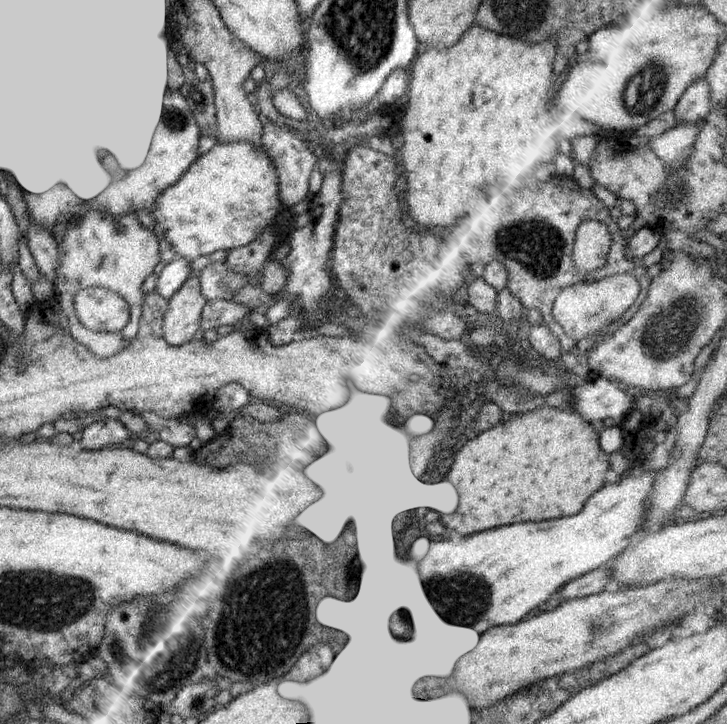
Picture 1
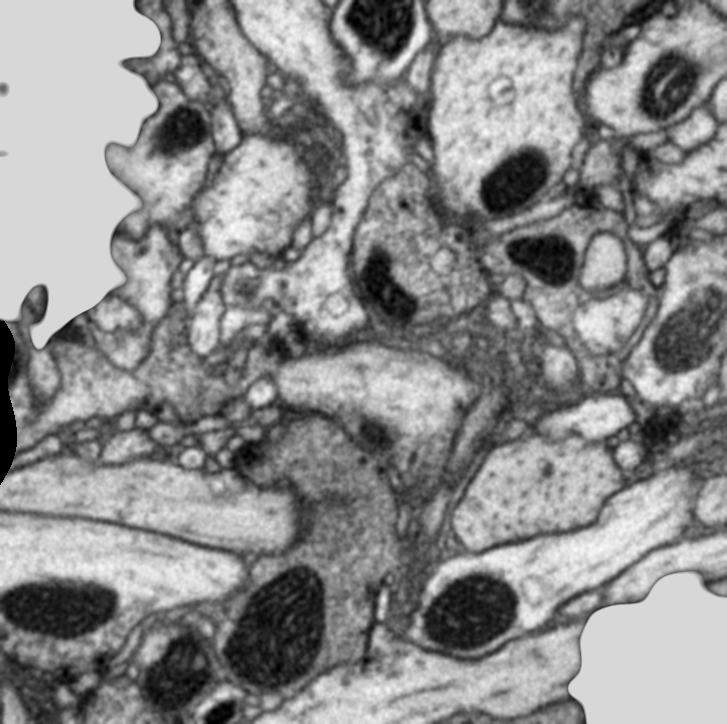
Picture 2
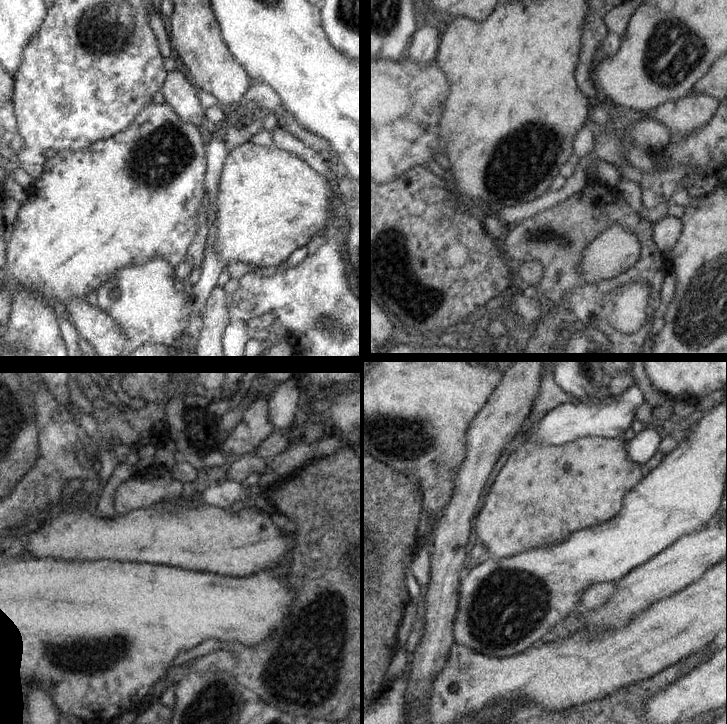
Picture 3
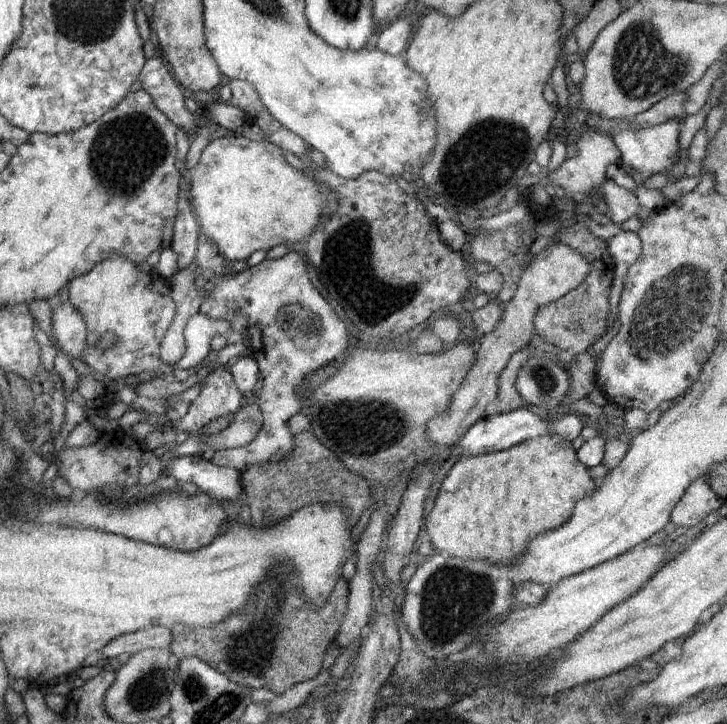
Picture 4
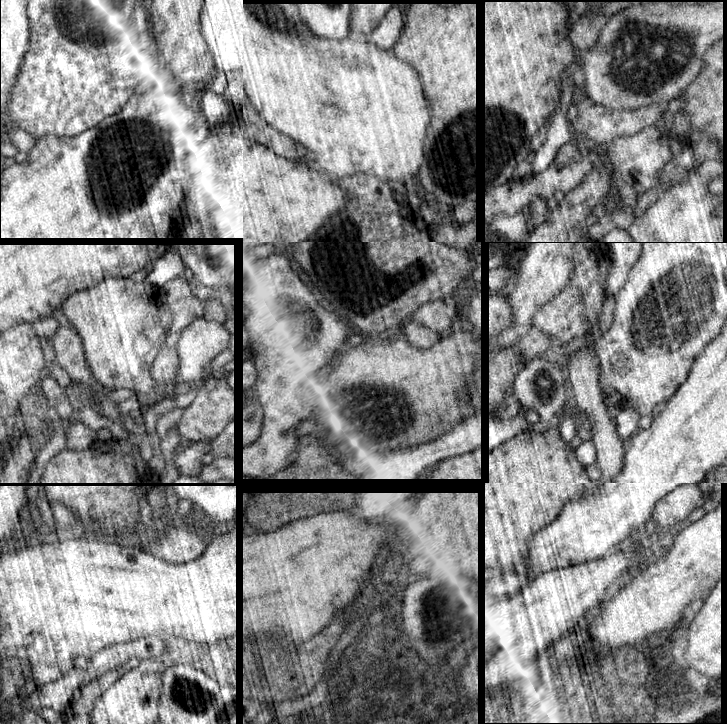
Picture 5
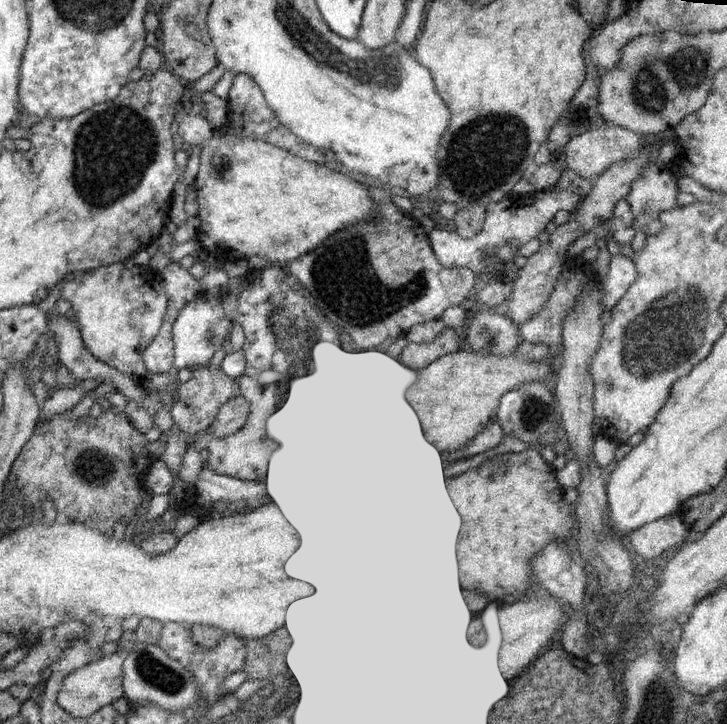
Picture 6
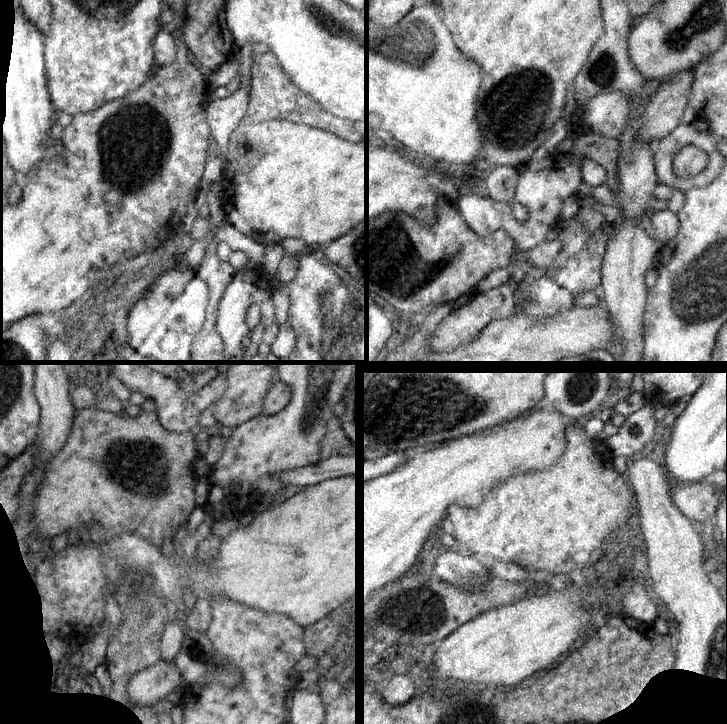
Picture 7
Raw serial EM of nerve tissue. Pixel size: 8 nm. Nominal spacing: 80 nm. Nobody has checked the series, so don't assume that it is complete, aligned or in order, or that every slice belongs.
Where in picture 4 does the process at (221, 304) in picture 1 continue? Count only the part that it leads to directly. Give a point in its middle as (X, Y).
(200, 331)

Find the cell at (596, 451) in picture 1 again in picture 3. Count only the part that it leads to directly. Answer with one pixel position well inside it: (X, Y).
(541, 496)

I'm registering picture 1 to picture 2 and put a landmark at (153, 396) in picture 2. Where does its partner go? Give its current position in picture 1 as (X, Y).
(129, 391)

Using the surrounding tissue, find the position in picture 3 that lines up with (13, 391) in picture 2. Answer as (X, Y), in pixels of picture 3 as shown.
(27, 437)

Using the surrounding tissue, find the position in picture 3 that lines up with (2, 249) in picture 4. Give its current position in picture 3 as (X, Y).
(33, 269)

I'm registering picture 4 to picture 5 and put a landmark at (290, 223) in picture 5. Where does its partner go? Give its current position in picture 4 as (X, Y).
(303, 225)

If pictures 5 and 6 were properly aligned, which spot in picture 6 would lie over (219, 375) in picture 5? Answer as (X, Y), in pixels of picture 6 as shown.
(211, 359)

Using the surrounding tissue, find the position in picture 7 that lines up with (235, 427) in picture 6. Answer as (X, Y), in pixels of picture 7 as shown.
(274, 412)

